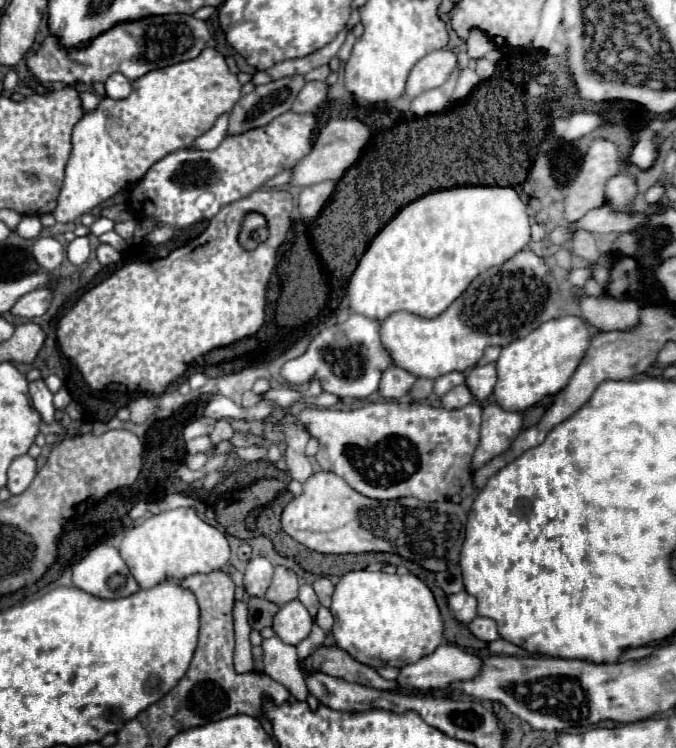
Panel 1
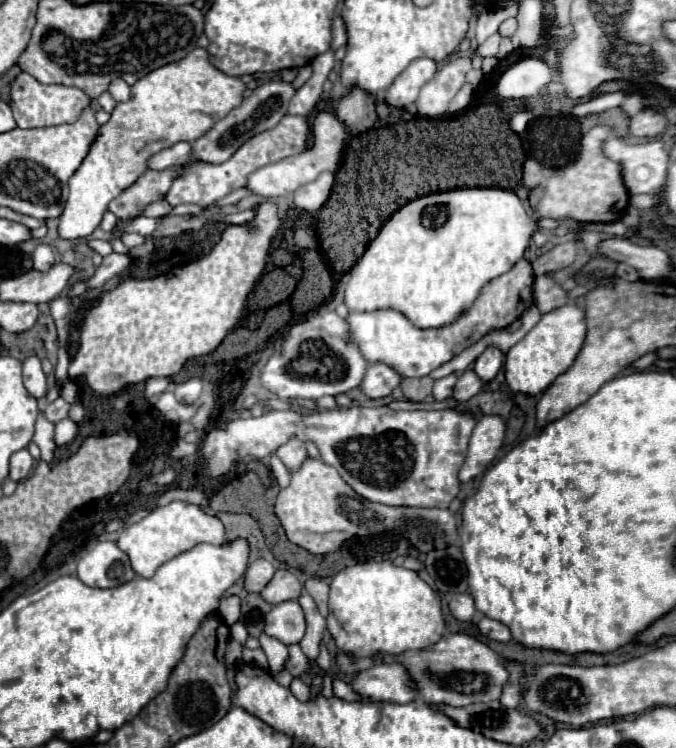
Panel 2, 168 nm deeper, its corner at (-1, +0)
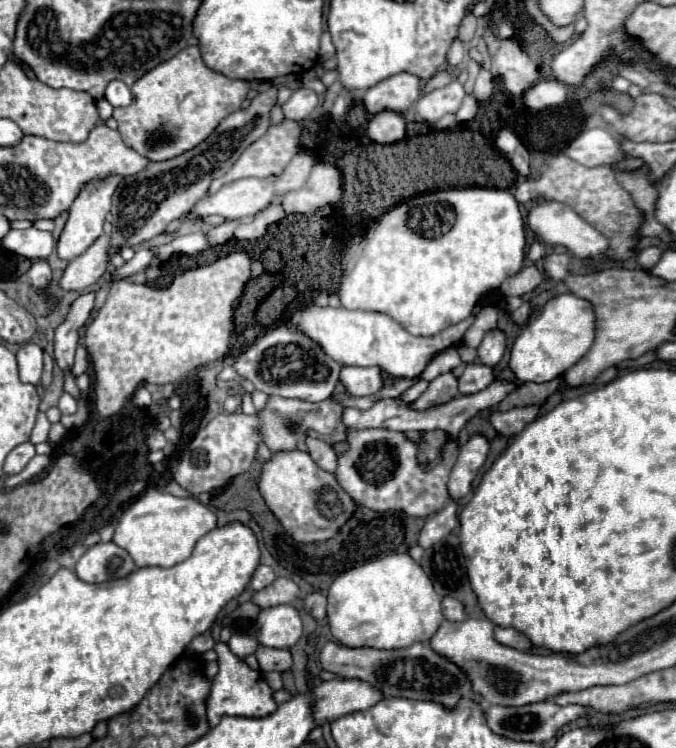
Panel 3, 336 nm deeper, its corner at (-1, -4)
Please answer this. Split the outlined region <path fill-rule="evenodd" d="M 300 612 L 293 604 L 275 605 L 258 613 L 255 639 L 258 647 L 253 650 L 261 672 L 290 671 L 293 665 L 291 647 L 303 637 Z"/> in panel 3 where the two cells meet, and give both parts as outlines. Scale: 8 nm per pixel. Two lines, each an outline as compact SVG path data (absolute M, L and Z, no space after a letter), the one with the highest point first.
M293 604L275 605L258 613L255 639L259 645L290 650L303 637L300 612Z
M258 644L258 647L252 652L256 655L261 672L282 673L290 671L293 665L293 655L290 650L274 649Z

